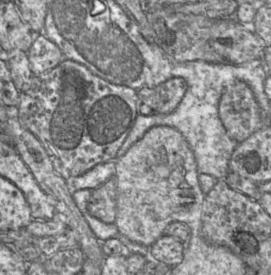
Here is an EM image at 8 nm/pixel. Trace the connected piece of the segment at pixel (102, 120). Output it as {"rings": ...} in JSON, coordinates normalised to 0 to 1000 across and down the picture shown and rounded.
{"rings":[[[236,215],[203,247],[185,258],[122,276],[111,313],[96,331],[74,335],[70,382],[66,382],[66,429],[81,444],[85,458],[107,473],[159,527],[166,549],[181,564],[196,611],[210,633],[229,640],[236,651],[306,636],[347,604],[369,593],[417,585],[428,578],[432,553],[483,473],[498,429],[509,418],[506,407],[506,331],[450,309],[413,305],[354,273],[347,273],[310,236],[277,225],[258,215]]]}

